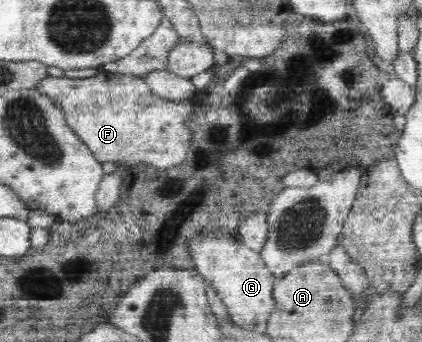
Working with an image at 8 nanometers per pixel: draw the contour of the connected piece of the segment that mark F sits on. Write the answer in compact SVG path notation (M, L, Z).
M106 71L90 78L80 79L48 75L37 84L36 89L60 105L65 112L69 127L81 136L84 144L101 163L119 163L128 169L148 166L165 170L184 162L187 157L192 135L186 124L191 112L190 101L164 100L152 92L144 79Z

